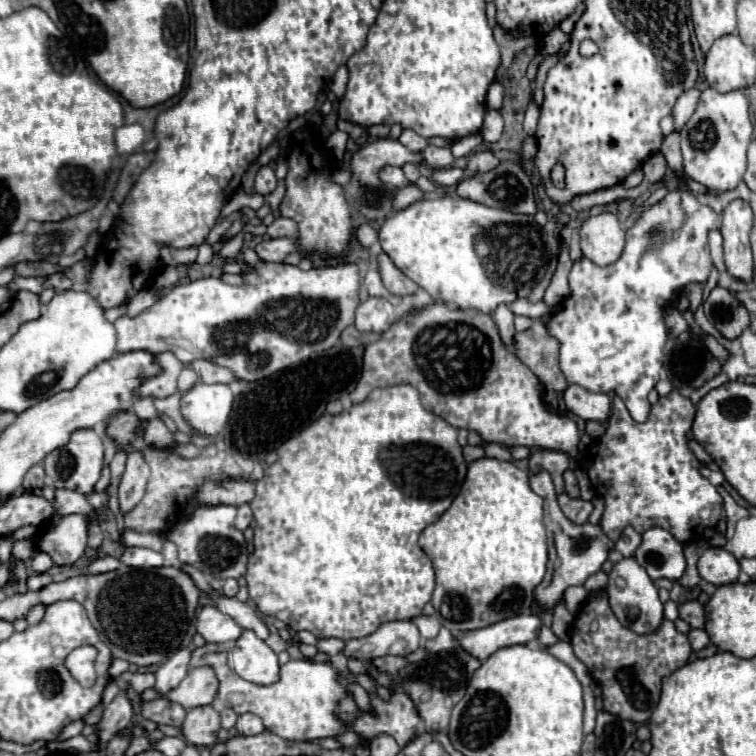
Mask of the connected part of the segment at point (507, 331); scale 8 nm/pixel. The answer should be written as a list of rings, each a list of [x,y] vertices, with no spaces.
[[[498,306],[494,310],[494,322],[498,326],[498,334],[504,344],[512,344],[514,340],[514,314],[510,312],[508,306]]]

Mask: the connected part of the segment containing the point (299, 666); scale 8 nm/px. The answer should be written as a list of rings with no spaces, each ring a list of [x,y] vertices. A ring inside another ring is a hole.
[[[204,644],[202,648],[192,648],[190,666],[210,666],[218,678],[216,698],[230,706],[236,714],[252,712],[258,714],[266,730],[278,734],[286,740],[312,740],[322,736],[336,736],[344,728],[336,720],[336,708],[340,698],[348,694],[348,688],[342,686],[336,678],[336,670],[328,664],[312,664],[306,660],[288,660],[280,668],[280,680],[270,686],[258,686],[246,682],[226,664],[228,644]]]

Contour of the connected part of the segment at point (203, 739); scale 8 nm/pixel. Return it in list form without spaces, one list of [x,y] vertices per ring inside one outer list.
[[[198,706],[186,712],[182,734],[188,744],[210,748],[216,744],[218,730],[220,730],[220,714],[212,706]]]

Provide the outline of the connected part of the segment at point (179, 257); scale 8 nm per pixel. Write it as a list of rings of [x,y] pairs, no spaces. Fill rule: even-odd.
[[[160,246],[160,258],[166,266],[178,266],[178,264],[194,264],[198,254],[196,246],[190,246],[186,250],[174,250],[172,246]]]

